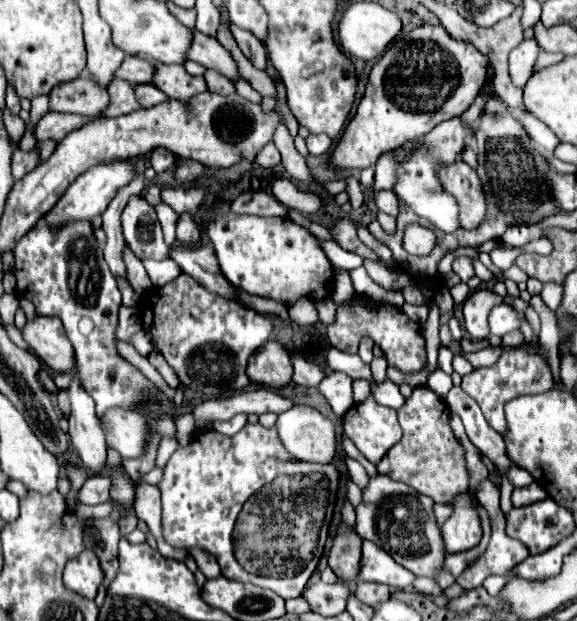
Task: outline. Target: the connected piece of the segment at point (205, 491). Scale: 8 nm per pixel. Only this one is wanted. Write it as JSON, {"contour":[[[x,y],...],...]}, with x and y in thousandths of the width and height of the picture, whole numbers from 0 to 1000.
{"contour":[[[433,680],[402,705],[385,702],[374,692],[340,692],[329,718],[308,721],[298,731],[298,738],[291,741],[284,754],[284,767],[274,776],[274,786],[281,795],[281,866],[288,870],[288,876],[302,882],[347,882],[354,889],[364,889],[367,895],[374,895],[385,915],[385,924],[395,934],[409,934],[423,940],[437,937],[444,944],[468,947],[492,966],[516,963],[534,931],[541,928],[541,921],[516,921],[506,931],[461,931],[461,928],[430,924],[406,899],[402,853],[423,808],[437,795],[451,792],[454,783],[468,779],[478,767],[510,767],[510,763],[537,763],[537,760],[558,760],[570,770],[572,786],[570,810],[555,852],[549,890],[529,913],[548,915],[562,889],[570,844],[577,833],[579,800],[588,784],[589,763],[579,754],[579,747],[558,750],[558,747],[510,741],[489,721],[478,702],[478,689],[461,692],[451,683],[433,683]]]}

